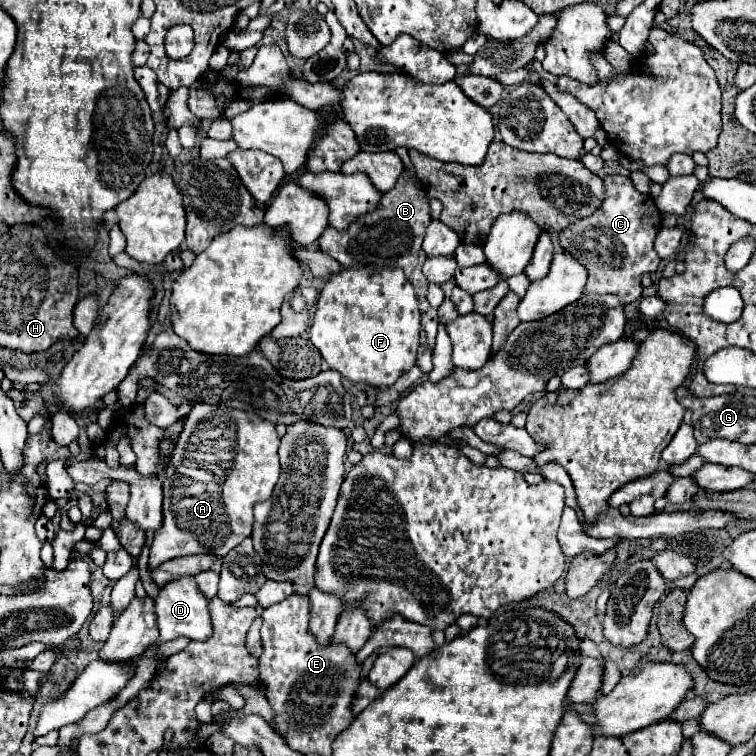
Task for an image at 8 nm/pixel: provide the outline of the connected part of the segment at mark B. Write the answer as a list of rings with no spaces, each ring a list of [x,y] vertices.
[[[402,172],[396,186],[384,192],[376,212],[370,212],[368,216],[360,216],[358,220],[354,220],[354,224],[350,224],[346,232],[338,232],[336,228],[328,226],[324,234],[318,238],[318,246],[324,254],[338,260],[344,268],[362,268],[362,266],[374,270],[400,268],[414,284],[416,292],[420,292],[420,300],[426,300],[424,292],[428,288],[428,282],[422,276],[422,264],[426,256],[420,244],[430,222],[432,222],[430,206],[424,190],[414,178],[408,176],[408,172]]]

